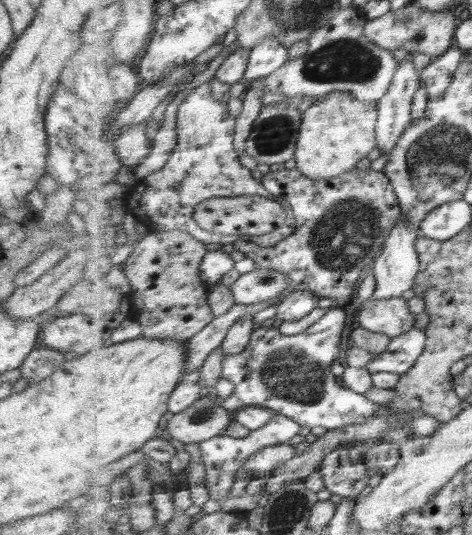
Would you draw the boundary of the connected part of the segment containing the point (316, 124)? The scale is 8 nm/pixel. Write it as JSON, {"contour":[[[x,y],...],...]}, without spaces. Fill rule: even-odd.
{"contour":[[[338,91],[322,103],[313,104],[305,115],[295,161],[296,167],[312,179],[330,179],[348,173],[379,147],[380,107],[376,102],[362,102],[350,92]]]}

